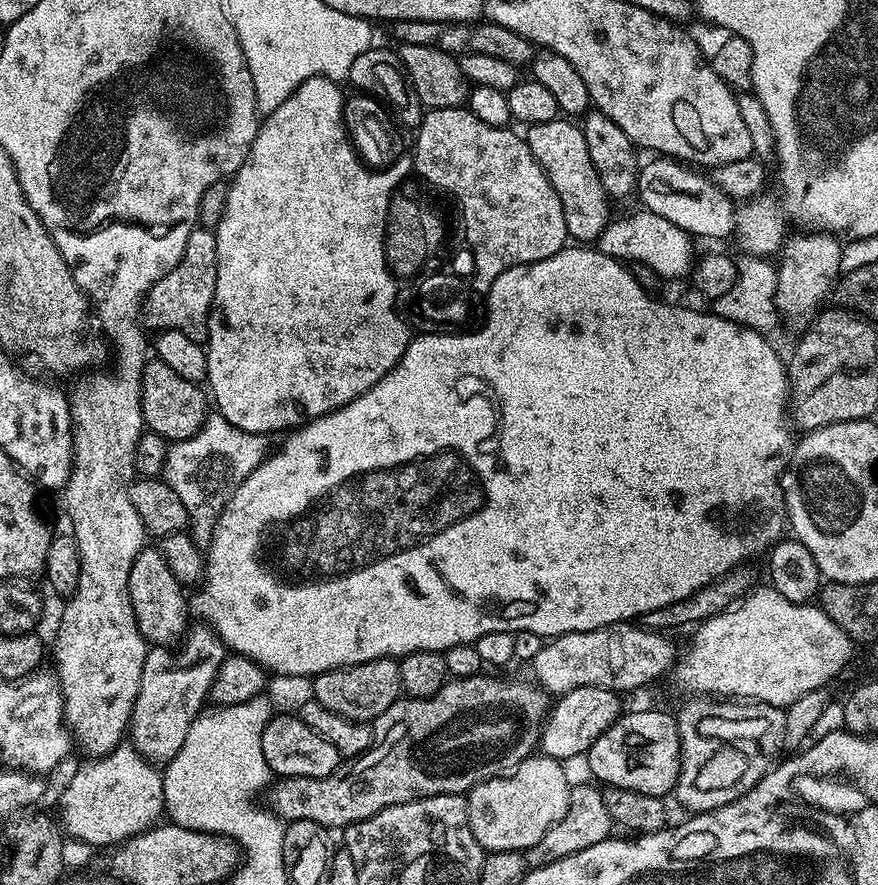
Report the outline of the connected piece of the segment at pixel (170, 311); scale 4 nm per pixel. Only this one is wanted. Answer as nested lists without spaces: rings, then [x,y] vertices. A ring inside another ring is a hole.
[[[197,226],[192,229],[190,238],[186,242],[186,250],[182,254],[182,258],[178,262],[178,266],[174,266],[174,270],[170,270],[170,274],[162,277],[151,290],[144,300],[142,309],[142,324],[145,329],[151,330],[156,328],[160,332],[169,332],[170,330],[178,330],[182,334],[186,334],[186,338],[197,342],[204,342],[208,339],[208,315],[212,312],[212,299],[216,293],[216,279],[218,278],[218,242],[213,229],[203,226]]]

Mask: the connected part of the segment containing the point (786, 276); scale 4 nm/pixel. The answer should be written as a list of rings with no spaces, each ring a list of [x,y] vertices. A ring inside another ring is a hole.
[[[827,233],[800,234],[800,237],[791,240],[785,243],[782,250],[784,258],[776,268],[776,311],[783,323],[785,320],[800,332],[816,319],[822,300],[827,294],[829,297],[839,280],[843,269],[842,248],[841,241]]]

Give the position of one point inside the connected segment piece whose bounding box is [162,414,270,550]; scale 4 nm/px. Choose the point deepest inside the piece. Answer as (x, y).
(204, 469)

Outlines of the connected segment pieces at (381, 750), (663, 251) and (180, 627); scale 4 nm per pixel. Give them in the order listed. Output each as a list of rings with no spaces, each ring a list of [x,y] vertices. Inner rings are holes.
[[[486,674],[470,676],[464,679],[449,679],[448,683],[442,686],[442,690],[438,690],[438,694],[434,694],[430,698],[422,698],[421,700],[398,699],[394,702],[394,706],[390,706],[390,710],[386,710],[378,719],[371,721],[373,745],[365,750],[361,756],[341,763],[340,767],[331,772],[329,776],[323,776],[322,778],[285,776],[273,779],[267,789],[267,792],[269,791],[268,804],[266,804],[267,811],[271,812],[273,816],[279,816],[281,821],[284,822],[309,820],[310,822],[318,822],[322,827],[329,830],[335,830],[335,828],[343,830],[349,824],[378,814],[384,808],[389,808],[395,804],[405,804],[411,800],[418,800],[421,796],[459,796],[466,794],[474,785],[490,779],[491,776],[502,776],[511,772],[526,757],[533,755],[537,751],[538,745],[542,740],[542,721],[550,712],[550,700],[548,702],[548,699],[550,699],[549,693],[542,690],[539,683],[527,684],[524,680],[503,680],[500,676],[486,676]]]
[[[647,210],[639,211],[633,216],[624,216],[621,220],[613,219],[609,222],[604,233],[600,235],[599,251],[621,262],[645,264],[656,271],[661,278],[684,276],[687,272],[689,275],[694,264],[694,260],[692,262],[693,237],[678,226],[674,226],[674,222],[666,222],[666,218],[658,218],[658,214]]]
[[[146,546],[134,558],[134,566],[130,566],[130,582],[128,583],[128,593],[130,602],[134,610],[134,618],[138,622],[138,630],[144,635],[145,640],[152,646],[172,646],[176,639],[183,637],[189,631],[188,612],[190,616],[190,604],[184,601],[185,589],[180,581],[170,574],[170,566],[162,558],[162,554],[155,547]]]

